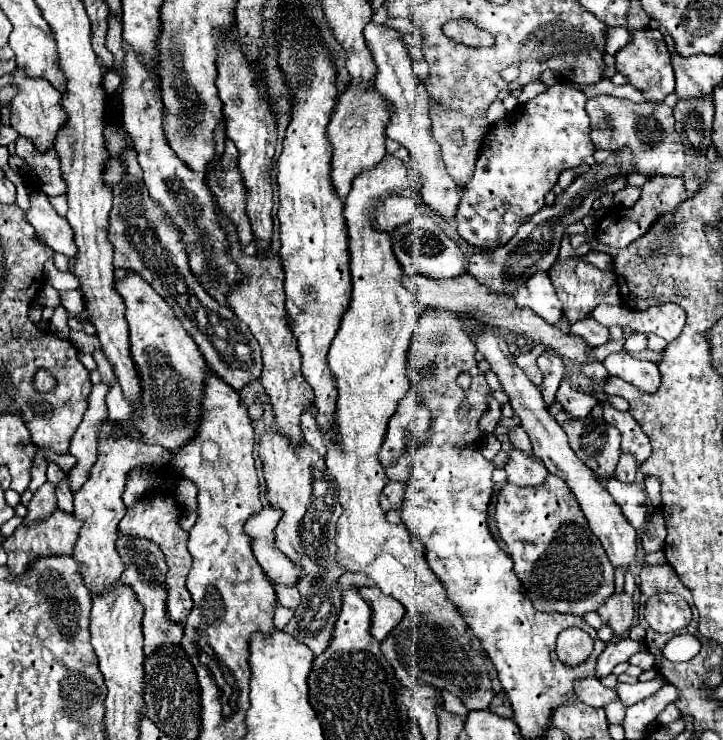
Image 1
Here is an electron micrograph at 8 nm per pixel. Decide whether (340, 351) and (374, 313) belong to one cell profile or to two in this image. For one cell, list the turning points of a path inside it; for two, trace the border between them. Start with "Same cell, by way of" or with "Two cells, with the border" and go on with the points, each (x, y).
Same cell, by way of (371, 344)

